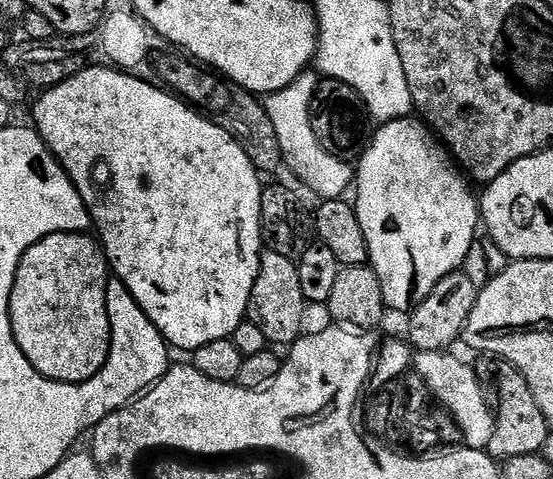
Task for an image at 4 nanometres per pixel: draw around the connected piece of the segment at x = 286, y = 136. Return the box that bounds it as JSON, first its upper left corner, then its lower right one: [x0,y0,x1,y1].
[263,67,352,199]

